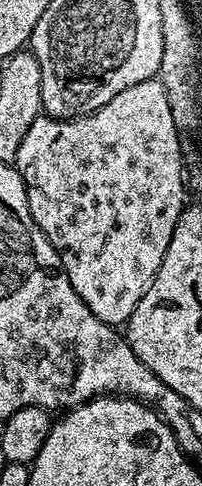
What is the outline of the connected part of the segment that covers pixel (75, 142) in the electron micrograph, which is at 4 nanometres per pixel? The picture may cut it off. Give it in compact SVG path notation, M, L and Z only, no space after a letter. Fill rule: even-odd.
M157 80L132 84L132 88L124 88L120 96L112 96L104 108L86 115L85 118L51 118L40 116L28 128L28 136L24 136L24 144L20 144L16 169L26 185L26 199L28 208L32 212L32 220L44 232L44 236L52 244L52 248L60 256L62 270L68 276L72 288L76 288L76 296L84 304L88 304L88 312L96 316L96 320L104 320L104 324L118 328L129 322L132 312L136 312L136 304L148 292L156 272L160 268L160 260L164 260L164 252L168 252L168 240L172 240L172 232L176 228L176 220L182 214L186 198L186 186L182 183L182 170L184 163L180 152L180 140L176 132L176 124L172 116L170 101L166 89Z

